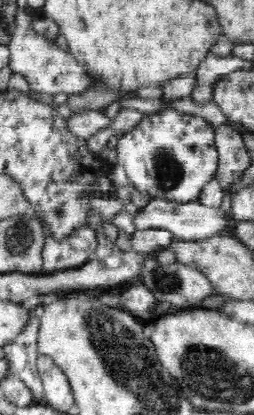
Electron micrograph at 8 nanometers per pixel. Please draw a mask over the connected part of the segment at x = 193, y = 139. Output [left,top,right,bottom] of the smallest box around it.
[117,108,218,203]

